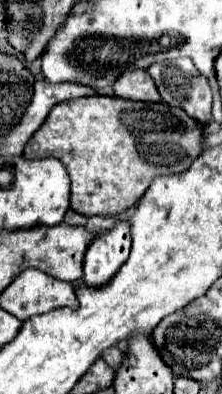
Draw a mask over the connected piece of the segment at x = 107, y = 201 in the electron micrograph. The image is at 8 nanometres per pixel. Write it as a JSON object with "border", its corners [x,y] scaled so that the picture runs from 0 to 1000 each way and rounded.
{"border":[[[414,241],[261,261],[225,282],[198,317],[126,358],[108,398],[171,404],[225,393],[270,404],[324,454],[324,530],[387,551],[495,551],[595,530],[694,449],[829,439],[865,419],[865,409],[883,409],[883,398],[910,388],[910,343],[919,317],[901,317],[901,307],[847,297],[820,277],[775,272],[757,261],[568,256],[505,241]]]}

